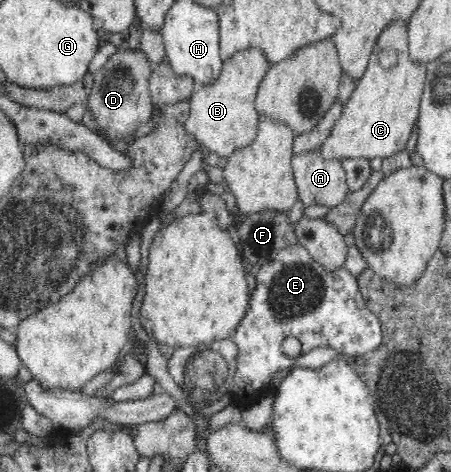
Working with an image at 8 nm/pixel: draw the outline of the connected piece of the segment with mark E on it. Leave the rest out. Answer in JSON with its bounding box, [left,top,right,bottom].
[231,242,381,406]

